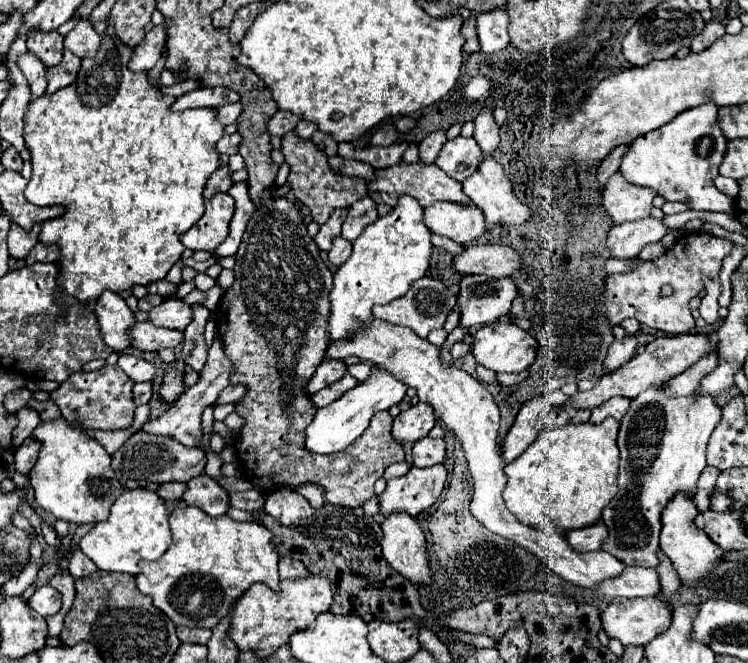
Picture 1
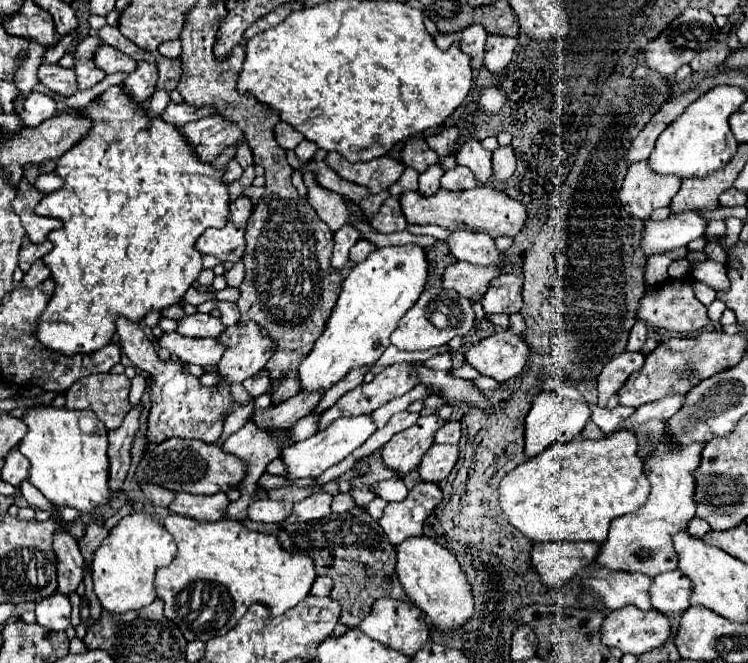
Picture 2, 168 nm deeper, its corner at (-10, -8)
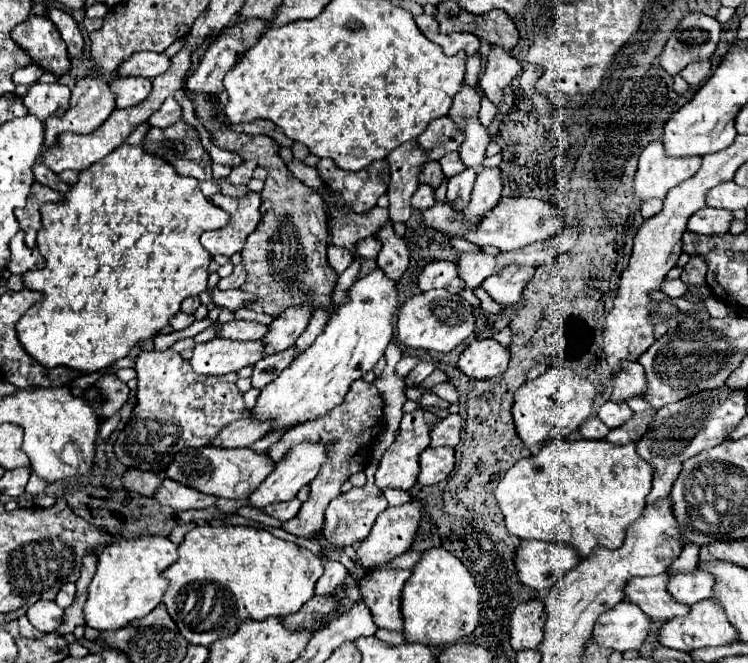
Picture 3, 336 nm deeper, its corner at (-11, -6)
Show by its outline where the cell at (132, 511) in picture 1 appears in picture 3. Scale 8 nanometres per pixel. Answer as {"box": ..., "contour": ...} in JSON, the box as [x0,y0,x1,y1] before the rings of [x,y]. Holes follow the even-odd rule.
{"box":[84,536,178,630],"contour":[[[164,536],[144,538],[118,538],[98,554],[98,570],[88,586],[88,600],[84,606],[86,624],[94,630],[116,630],[128,622],[146,616],[156,604],[162,602],[162,594],[168,580],[160,574],[178,560],[178,546]]]}

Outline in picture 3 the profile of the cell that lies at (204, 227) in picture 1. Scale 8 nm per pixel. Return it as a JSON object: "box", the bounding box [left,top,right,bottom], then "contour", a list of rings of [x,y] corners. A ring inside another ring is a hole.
{"box":[200,194,260,258],"contour":[[[214,194],[212,202],[230,214],[230,222],[220,230],[204,232],[200,242],[212,256],[224,254],[230,258],[234,252],[242,250],[246,236],[260,222],[260,194],[248,194],[244,198]]]}

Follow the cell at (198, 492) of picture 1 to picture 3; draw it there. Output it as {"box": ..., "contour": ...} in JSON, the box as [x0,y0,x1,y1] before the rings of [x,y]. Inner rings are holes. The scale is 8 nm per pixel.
{"box":[154,480,216,510],"contour":[[[164,480],[162,486],[156,490],[156,496],[154,496],[160,504],[166,504],[174,510],[202,510],[202,508],[210,508],[210,506],[216,506],[216,496],[206,496],[206,494],[200,494],[198,490],[192,490],[184,484],[178,484],[174,480]]]}

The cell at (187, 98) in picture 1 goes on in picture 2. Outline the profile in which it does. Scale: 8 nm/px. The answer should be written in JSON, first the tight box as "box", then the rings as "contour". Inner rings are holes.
{"box":[161,102,211,126],"contour":[[[169,102],[169,106],[163,110],[161,114],[161,120],[165,120],[167,124],[173,124],[173,126],[179,126],[179,124],[187,124],[191,120],[199,120],[203,116],[209,116],[211,112],[207,112],[207,108],[203,108],[203,112],[199,112],[197,108],[191,108],[189,104],[175,104],[175,102]]]}

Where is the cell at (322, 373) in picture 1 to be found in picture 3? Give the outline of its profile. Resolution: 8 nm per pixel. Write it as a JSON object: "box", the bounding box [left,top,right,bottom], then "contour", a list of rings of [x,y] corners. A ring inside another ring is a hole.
{"box":[212,416,272,448],"contour":[[[254,416],[228,424],[214,440],[212,446],[224,448],[250,448],[256,440],[264,438],[272,430],[272,420],[258,420]]]}

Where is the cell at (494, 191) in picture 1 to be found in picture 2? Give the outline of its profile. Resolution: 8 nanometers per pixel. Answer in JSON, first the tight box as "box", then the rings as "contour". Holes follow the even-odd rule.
{"box":[457,136,493,186],"contour":[[[467,136],[457,152],[457,164],[471,168],[477,182],[485,186],[491,180],[491,156],[493,156],[491,150],[485,150],[479,140]]]}

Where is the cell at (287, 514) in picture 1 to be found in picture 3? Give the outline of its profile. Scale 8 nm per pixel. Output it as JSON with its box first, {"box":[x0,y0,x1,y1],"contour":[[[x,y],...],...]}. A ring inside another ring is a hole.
{"box":[268,380,384,536],"contour":[[[356,380],[350,386],[344,402],[340,406],[332,408],[328,412],[328,416],[316,418],[312,422],[304,422],[300,426],[290,428],[282,436],[280,442],[270,446],[268,454],[270,454],[270,458],[274,462],[278,462],[288,452],[288,448],[292,448],[292,446],[296,446],[300,442],[322,442],[322,444],[332,442],[324,466],[320,468],[318,476],[310,482],[310,496],[308,496],[308,500],[302,504],[302,508],[296,514],[296,518],[292,518],[292,520],[282,524],[282,528],[286,532],[290,532],[294,536],[312,536],[316,530],[322,530],[324,510],[326,510],[328,502],[332,502],[332,498],[340,496],[342,482],[346,482],[350,474],[362,470],[364,464],[366,464],[370,448],[374,446],[374,442],[378,438],[378,432],[382,430],[382,408],[384,408],[384,402],[380,398],[378,388],[374,384],[364,382],[364,380]]]}

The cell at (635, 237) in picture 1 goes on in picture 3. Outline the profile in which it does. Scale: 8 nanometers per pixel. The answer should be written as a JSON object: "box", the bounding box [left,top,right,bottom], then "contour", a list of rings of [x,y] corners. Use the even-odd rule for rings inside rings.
{"box":[686,208,732,234],"contour":[[[706,208],[690,216],[686,230],[696,232],[696,234],[726,234],[730,224],[732,224],[732,212]]]}

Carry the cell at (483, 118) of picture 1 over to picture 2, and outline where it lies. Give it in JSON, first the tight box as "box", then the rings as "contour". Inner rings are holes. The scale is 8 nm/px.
{"box":[491,148,515,184],"contour":[[[497,148],[493,154],[493,178],[491,184],[503,184],[515,172],[513,148]]]}

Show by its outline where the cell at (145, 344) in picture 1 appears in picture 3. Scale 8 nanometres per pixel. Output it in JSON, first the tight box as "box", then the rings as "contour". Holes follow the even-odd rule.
{"box":[190,338,262,374],"contour":[[[214,338],[192,348],[190,364],[198,374],[228,374],[242,366],[254,366],[262,358],[262,342],[238,342]]]}

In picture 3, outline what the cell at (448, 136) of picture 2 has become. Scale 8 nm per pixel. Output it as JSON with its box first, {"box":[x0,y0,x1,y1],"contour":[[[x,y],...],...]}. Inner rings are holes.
{"box":[440,152,466,178],"contour":[[[452,152],[452,154],[448,154],[444,160],[440,160],[440,164],[442,164],[442,170],[444,170],[444,174],[448,176],[448,178],[452,178],[452,176],[456,176],[458,172],[462,172],[466,166],[460,162],[460,156],[458,156],[458,152]]]}

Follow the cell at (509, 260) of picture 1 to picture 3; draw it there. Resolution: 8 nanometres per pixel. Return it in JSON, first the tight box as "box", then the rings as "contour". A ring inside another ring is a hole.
{"box":[418,262,466,294],"contour":[[[430,262],[418,276],[418,286],[420,290],[446,288],[456,294],[460,294],[466,288],[464,280],[456,270],[456,262]]]}

